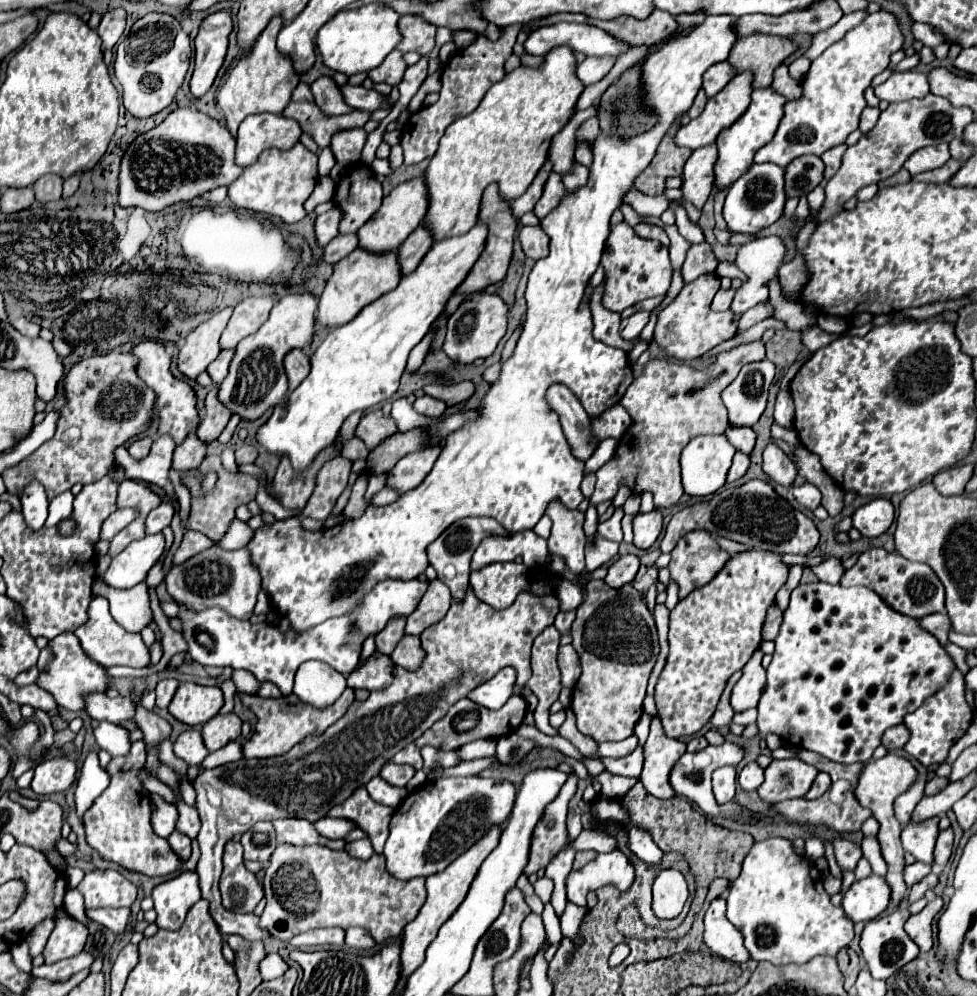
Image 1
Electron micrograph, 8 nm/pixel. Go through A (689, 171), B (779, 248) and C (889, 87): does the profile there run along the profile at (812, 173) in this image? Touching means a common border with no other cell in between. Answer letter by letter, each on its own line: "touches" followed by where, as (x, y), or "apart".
A: apart
B: apart
C: apart

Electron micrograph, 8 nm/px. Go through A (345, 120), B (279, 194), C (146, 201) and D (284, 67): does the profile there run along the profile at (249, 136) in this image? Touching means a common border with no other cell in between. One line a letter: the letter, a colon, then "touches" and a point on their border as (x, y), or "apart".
A: touches (296, 121)
B: touches (269, 149)
C: touches (235, 154)
D: touches (252, 114)

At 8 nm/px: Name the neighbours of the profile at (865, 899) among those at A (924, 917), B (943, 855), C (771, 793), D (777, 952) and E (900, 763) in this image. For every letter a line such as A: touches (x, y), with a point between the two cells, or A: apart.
A: apart
B: apart
C: apart
D: touches (845, 915)
E: touches (890, 889)

